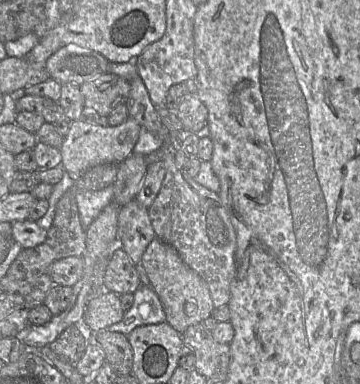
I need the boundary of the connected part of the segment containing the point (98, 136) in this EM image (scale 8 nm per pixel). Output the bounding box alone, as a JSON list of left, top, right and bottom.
[60,116,140,181]

